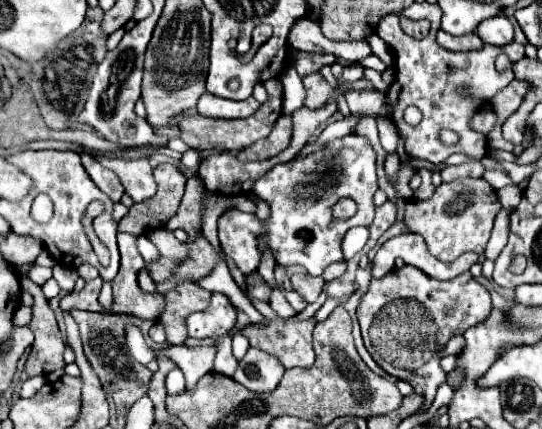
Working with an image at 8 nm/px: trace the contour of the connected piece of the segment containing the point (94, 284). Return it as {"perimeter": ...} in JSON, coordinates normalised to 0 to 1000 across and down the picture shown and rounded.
{"perimeter":[[[177,648],[164,655],[149,678],[127,683],[113,697],[113,720],[127,725],[127,720],[157,720],[157,725],[179,725],[179,716],[186,716],[183,706],[183,678],[186,678],[190,655],[177,655]]]}

